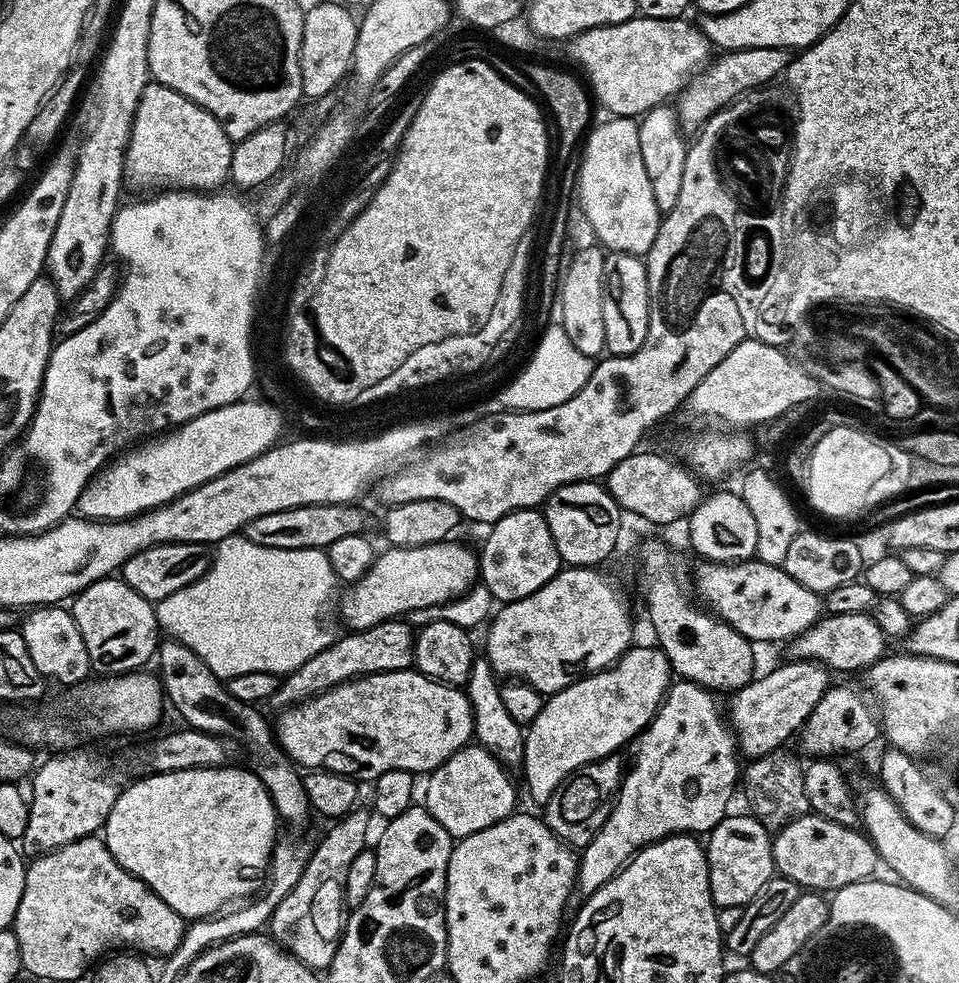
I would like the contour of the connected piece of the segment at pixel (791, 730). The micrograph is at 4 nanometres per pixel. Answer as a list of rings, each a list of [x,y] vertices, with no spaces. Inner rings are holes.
[[[815,661],[786,664],[764,678],[753,680],[731,697],[728,720],[737,736],[739,751],[747,759],[757,760],[781,751],[785,743],[803,729],[810,714],[832,687],[832,674],[825,665]]]

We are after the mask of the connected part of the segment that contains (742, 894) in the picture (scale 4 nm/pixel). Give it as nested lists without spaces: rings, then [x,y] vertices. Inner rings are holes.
[[[729,815],[710,834],[712,845],[707,845],[708,879],[712,889],[712,902],[717,909],[749,906],[764,895],[772,880],[778,876],[774,858],[773,833],[767,832],[755,815]]]

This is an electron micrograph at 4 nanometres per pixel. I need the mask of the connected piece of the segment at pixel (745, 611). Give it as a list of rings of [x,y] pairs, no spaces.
[[[704,562],[701,565],[696,572],[696,578],[694,577],[694,588],[699,598],[701,596],[713,608],[709,609],[719,619],[725,624],[732,625],[747,640],[751,640],[753,645],[787,645],[816,627],[825,615],[824,604],[820,601],[823,599],[818,592],[812,592],[809,596],[744,596],[738,589],[742,584],[741,578],[747,578],[750,574],[748,562],[733,564],[731,568],[727,564],[711,562]]]

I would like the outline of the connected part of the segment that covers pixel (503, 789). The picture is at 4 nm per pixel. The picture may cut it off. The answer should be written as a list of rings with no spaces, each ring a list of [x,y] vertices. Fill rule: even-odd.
[[[487,750],[484,754],[484,768],[480,768],[480,778],[472,776],[472,782],[444,782],[440,784],[440,771],[437,770],[427,779],[425,808],[439,824],[457,841],[478,834],[498,822],[507,820],[515,813],[516,788],[509,778],[509,771]]]

